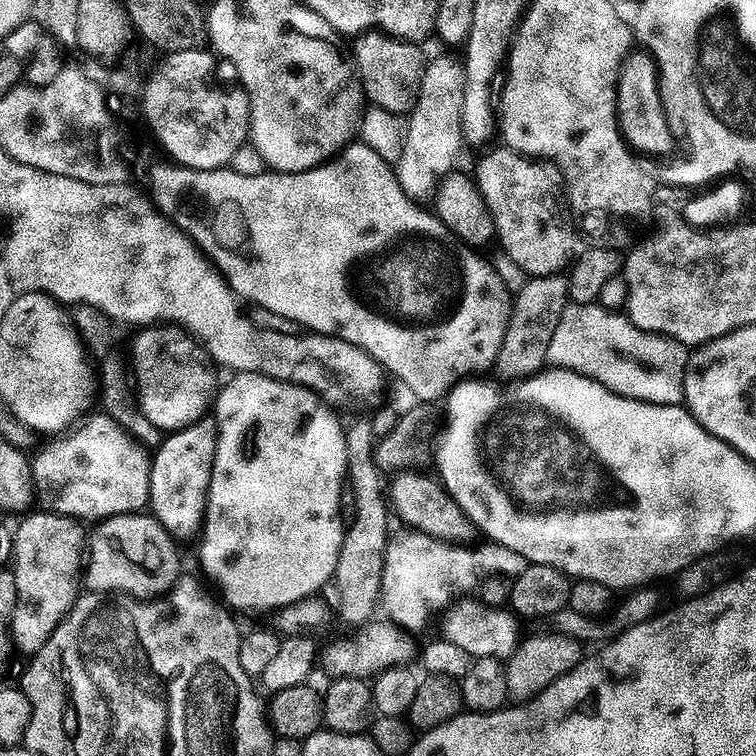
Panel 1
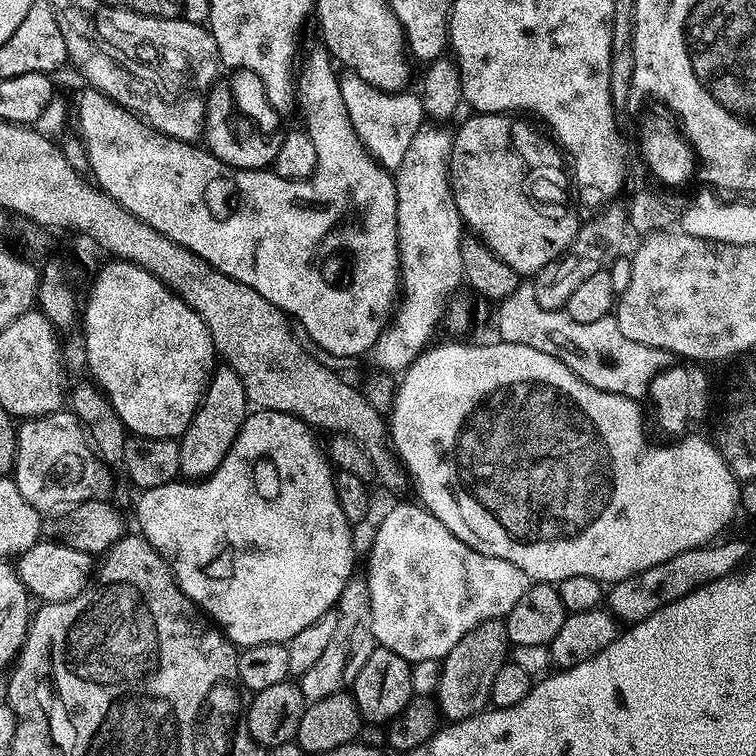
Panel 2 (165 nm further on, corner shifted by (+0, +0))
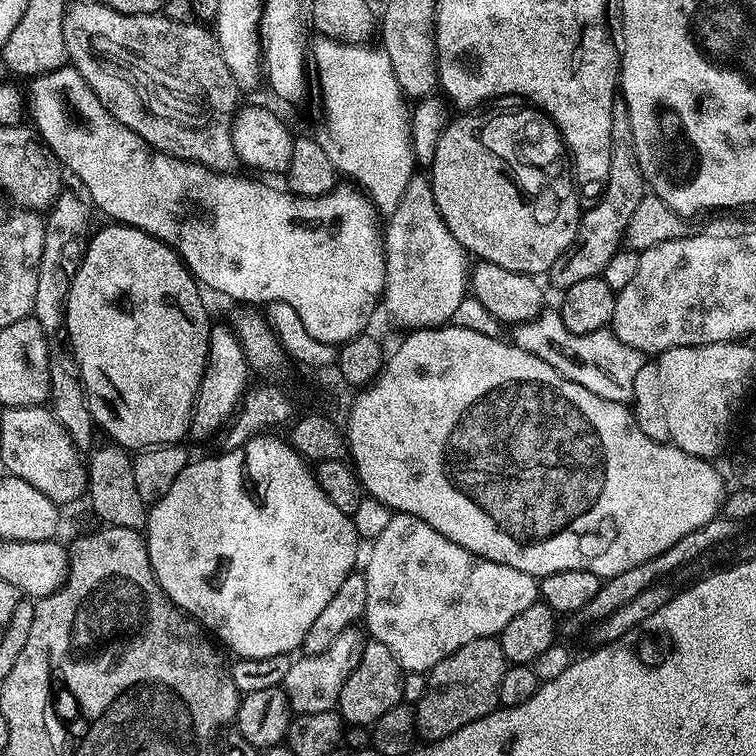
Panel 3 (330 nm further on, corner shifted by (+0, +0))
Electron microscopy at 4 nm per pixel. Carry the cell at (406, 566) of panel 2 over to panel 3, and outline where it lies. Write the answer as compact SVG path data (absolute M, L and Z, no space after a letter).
M405 512L393 515L390 526L386 526L386 530L382 530L382 534L378 534L378 538L371 541L370 548L372 548L372 553L368 556L368 565L363 565L362 568L366 578L366 610L364 611L363 623L368 624L366 632L371 639L382 642L382 646L390 646L394 658L398 658L404 672L427 674L434 666L438 666L438 662L442 662L442 658L446 658L450 654L454 654L454 650L466 646L466 642L474 642L474 638L486 638L487 636L499 637L506 622L512 621L516 615L522 614L522 610L526 610L538 600L537 577L526 574L522 570L514 570L514 566L506 566L502 562L482 558L478 554L458 546L458 542L450 542L450 538L438 534L438 530L434 530L426 522L422 522L422 518L414 518Z

